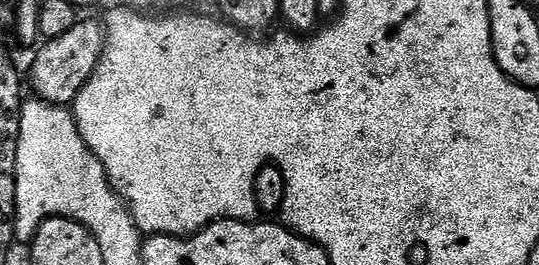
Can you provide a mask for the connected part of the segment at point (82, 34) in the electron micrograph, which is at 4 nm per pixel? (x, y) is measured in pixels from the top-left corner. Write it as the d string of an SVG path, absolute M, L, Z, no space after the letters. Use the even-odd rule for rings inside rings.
M78 20L77 24L71 27L71 31L48 38L44 42L45 46L41 45L36 50L37 58L33 61L33 70L29 77L33 80L34 91L37 92L34 94L40 100L47 101L50 105L68 106L91 79L105 46L105 30L102 22L97 21Z

